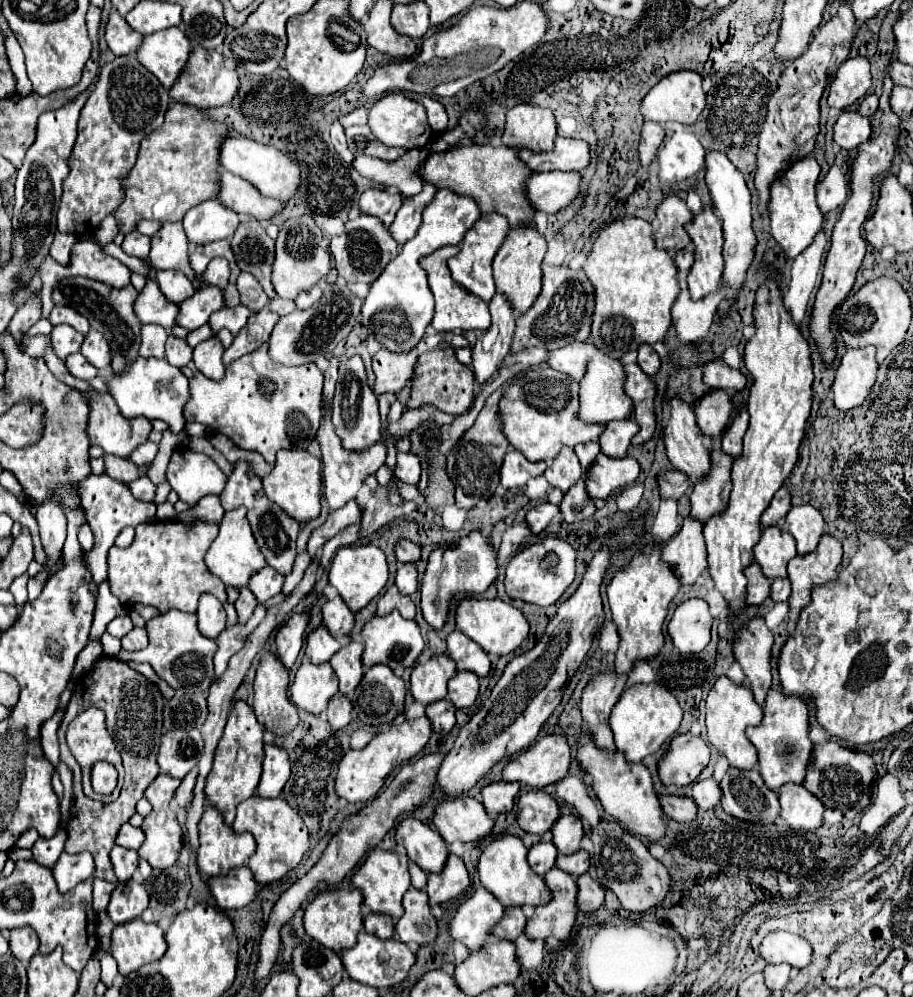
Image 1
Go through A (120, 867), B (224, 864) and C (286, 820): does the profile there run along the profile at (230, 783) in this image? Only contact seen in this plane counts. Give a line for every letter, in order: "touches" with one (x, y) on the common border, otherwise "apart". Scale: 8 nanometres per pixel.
A: apart
B: touches (220, 813)
C: touches (238, 804)

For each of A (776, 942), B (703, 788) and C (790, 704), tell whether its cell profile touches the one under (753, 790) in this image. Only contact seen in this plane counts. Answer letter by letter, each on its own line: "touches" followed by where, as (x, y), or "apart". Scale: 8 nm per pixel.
A: apart
B: touches (721, 793)
C: touches (764, 780)

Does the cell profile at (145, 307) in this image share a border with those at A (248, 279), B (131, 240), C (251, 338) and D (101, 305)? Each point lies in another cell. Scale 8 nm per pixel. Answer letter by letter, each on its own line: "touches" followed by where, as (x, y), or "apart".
A: apart
B: apart
C: apart
D: touches (134, 310)

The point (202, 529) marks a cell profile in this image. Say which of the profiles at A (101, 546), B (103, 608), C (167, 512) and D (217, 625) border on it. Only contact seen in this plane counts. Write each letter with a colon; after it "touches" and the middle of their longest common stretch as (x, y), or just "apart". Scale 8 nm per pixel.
A: touches (107, 562)
B: touches (115, 596)
C: touches (167, 519)
D: touches (208, 593)

